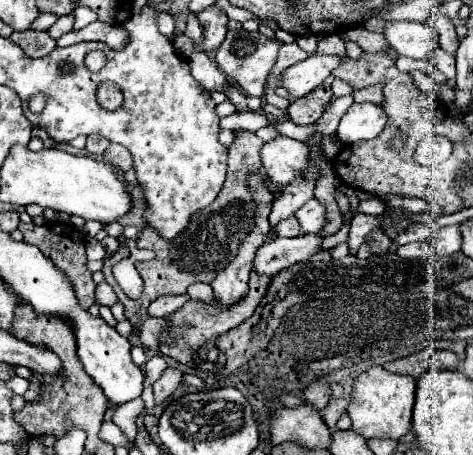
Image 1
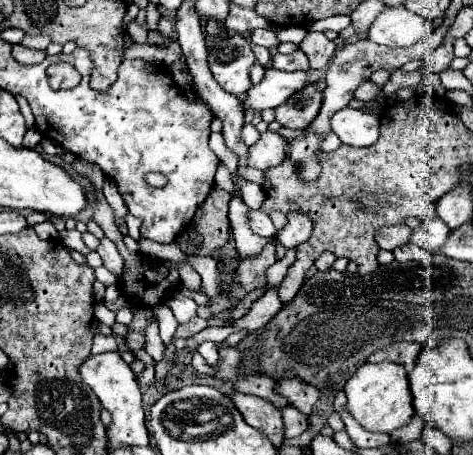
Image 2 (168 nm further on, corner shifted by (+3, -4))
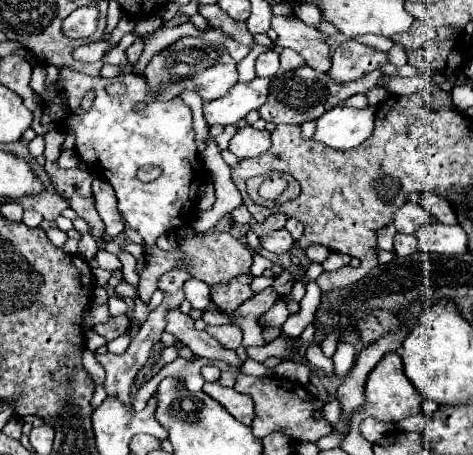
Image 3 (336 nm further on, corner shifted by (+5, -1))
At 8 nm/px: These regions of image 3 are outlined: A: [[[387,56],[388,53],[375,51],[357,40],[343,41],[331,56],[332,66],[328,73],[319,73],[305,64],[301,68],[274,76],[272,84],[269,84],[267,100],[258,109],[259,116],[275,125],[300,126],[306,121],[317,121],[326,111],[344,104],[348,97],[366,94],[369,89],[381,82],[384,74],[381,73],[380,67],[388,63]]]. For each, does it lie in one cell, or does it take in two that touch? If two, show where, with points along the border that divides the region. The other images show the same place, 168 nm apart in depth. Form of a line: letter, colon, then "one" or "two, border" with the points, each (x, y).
A: two, border (379, 69), (370, 71), (359, 79), (342, 83), (334, 80), (328, 73)

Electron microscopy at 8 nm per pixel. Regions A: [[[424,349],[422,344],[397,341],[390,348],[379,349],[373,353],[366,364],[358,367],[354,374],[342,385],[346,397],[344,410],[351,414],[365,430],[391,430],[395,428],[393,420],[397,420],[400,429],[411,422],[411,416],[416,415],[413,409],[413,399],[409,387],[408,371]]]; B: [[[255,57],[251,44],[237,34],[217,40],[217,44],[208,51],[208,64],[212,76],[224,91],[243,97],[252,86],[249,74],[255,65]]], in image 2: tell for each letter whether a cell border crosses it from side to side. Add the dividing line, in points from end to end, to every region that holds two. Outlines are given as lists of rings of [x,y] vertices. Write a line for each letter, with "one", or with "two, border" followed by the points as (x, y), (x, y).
A: two, border (368, 362), (395, 362), (401, 364), (407, 371)
B: one

